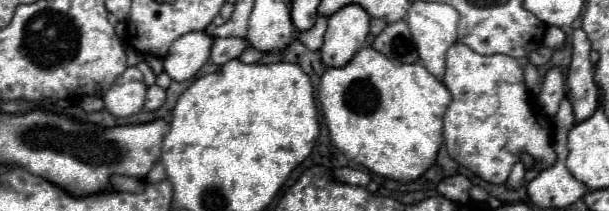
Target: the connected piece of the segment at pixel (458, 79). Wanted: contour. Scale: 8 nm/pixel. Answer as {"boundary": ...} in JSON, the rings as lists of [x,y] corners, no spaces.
{"boundary":[[[455,43],[447,51],[447,71],[443,77],[453,101],[443,115],[443,137],[451,159],[467,167],[489,183],[505,183],[519,153],[529,153],[535,159],[533,179],[557,161],[551,147],[549,131],[553,122],[539,109],[531,107],[531,97],[525,89],[523,67],[509,55],[479,55],[463,43]]]}

